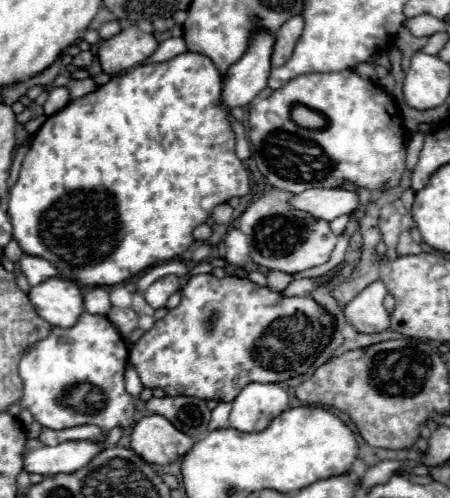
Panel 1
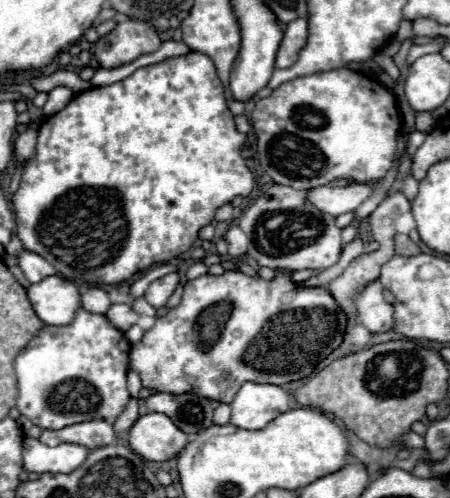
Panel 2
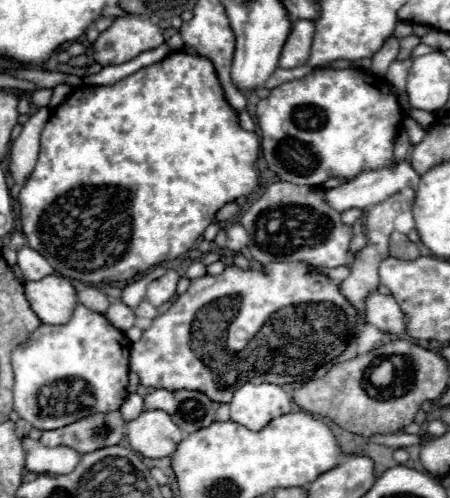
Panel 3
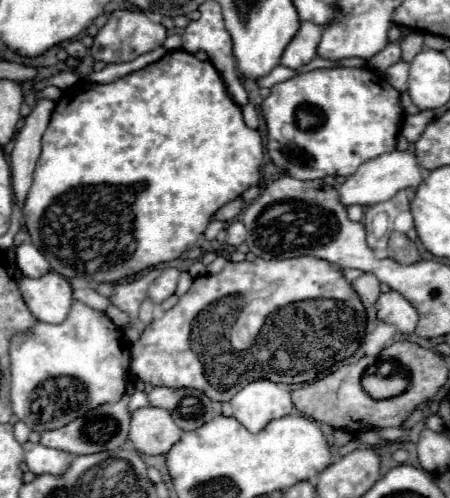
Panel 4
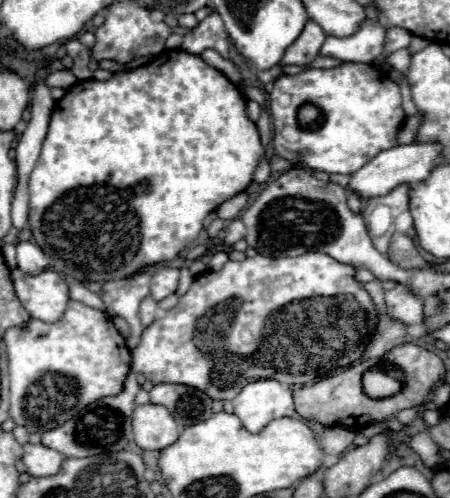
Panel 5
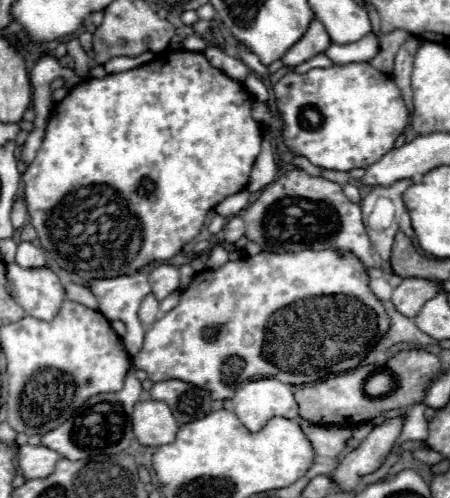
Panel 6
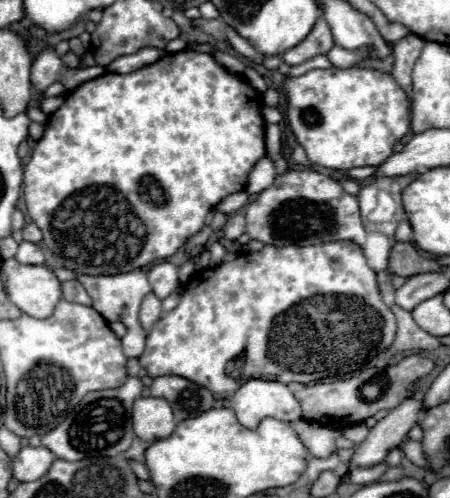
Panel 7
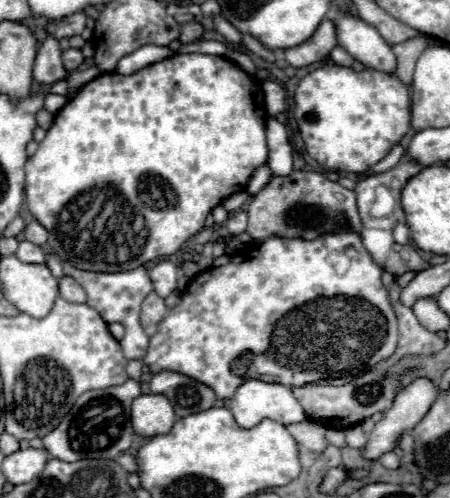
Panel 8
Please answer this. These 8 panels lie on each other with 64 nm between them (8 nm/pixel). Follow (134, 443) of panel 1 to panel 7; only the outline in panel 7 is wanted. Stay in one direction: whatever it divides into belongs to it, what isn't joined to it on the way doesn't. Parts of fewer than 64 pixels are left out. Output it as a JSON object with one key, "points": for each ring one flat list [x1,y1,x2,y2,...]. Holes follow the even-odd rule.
{"points":[[154,396,138,398,134,402,132,422,134,422,134,434,146,442,170,436,172,430,176,428,176,420,168,400]]}

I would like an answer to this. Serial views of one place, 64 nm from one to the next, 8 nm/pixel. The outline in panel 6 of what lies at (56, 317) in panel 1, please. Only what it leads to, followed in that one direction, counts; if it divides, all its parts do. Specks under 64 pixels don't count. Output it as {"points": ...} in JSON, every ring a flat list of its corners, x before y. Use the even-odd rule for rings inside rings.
{"points":[[12,262,6,264,6,282,14,302,40,320,52,320,66,298,60,278,50,268,22,268]]}

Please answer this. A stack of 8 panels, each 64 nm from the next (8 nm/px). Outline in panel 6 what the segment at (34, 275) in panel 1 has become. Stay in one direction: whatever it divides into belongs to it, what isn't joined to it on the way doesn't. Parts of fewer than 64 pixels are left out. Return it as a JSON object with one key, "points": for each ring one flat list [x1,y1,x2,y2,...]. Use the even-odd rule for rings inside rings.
{"points":[[20,242,16,262,22,268,40,268,46,264,46,252,34,242]]}

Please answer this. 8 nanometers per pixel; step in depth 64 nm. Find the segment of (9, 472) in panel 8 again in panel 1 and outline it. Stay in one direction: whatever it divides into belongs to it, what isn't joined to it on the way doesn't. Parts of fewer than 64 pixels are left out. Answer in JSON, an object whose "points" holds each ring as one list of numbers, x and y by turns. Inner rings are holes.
{"points":[[116,426,108,434,108,444,88,444,88,442,64,442,58,446,44,446,40,440,28,440,26,450,24,450,24,470,26,472,36,472,42,476,52,476,60,472,76,472,88,460,96,456,106,446,114,446,120,436,122,428]]}

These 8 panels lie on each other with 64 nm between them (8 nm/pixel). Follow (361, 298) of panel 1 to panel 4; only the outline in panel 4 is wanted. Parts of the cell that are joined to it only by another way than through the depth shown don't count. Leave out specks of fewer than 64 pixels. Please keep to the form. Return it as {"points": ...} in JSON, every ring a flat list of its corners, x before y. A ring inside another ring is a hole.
{"points":[[396,290,380,294,378,302,378,318,386,324,396,324,400,332,408,334,418,324,418,310]]}

